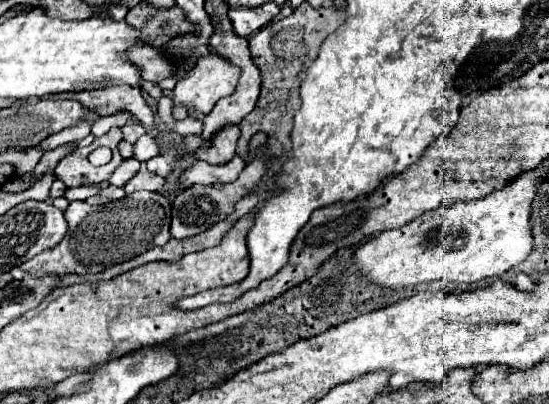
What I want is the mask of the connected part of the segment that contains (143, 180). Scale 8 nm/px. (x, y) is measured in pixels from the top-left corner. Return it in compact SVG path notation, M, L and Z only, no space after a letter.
M142 162L140 172L124 186L124 192L126 192L127 195L136 192L136 190L152 190L152 192L158 192L158 190L164 186L164 182L166 182L166 178L162 178L162 176L158 176L158 174L154 174L154 172L150 172L150 170L146 168L146 164Z

